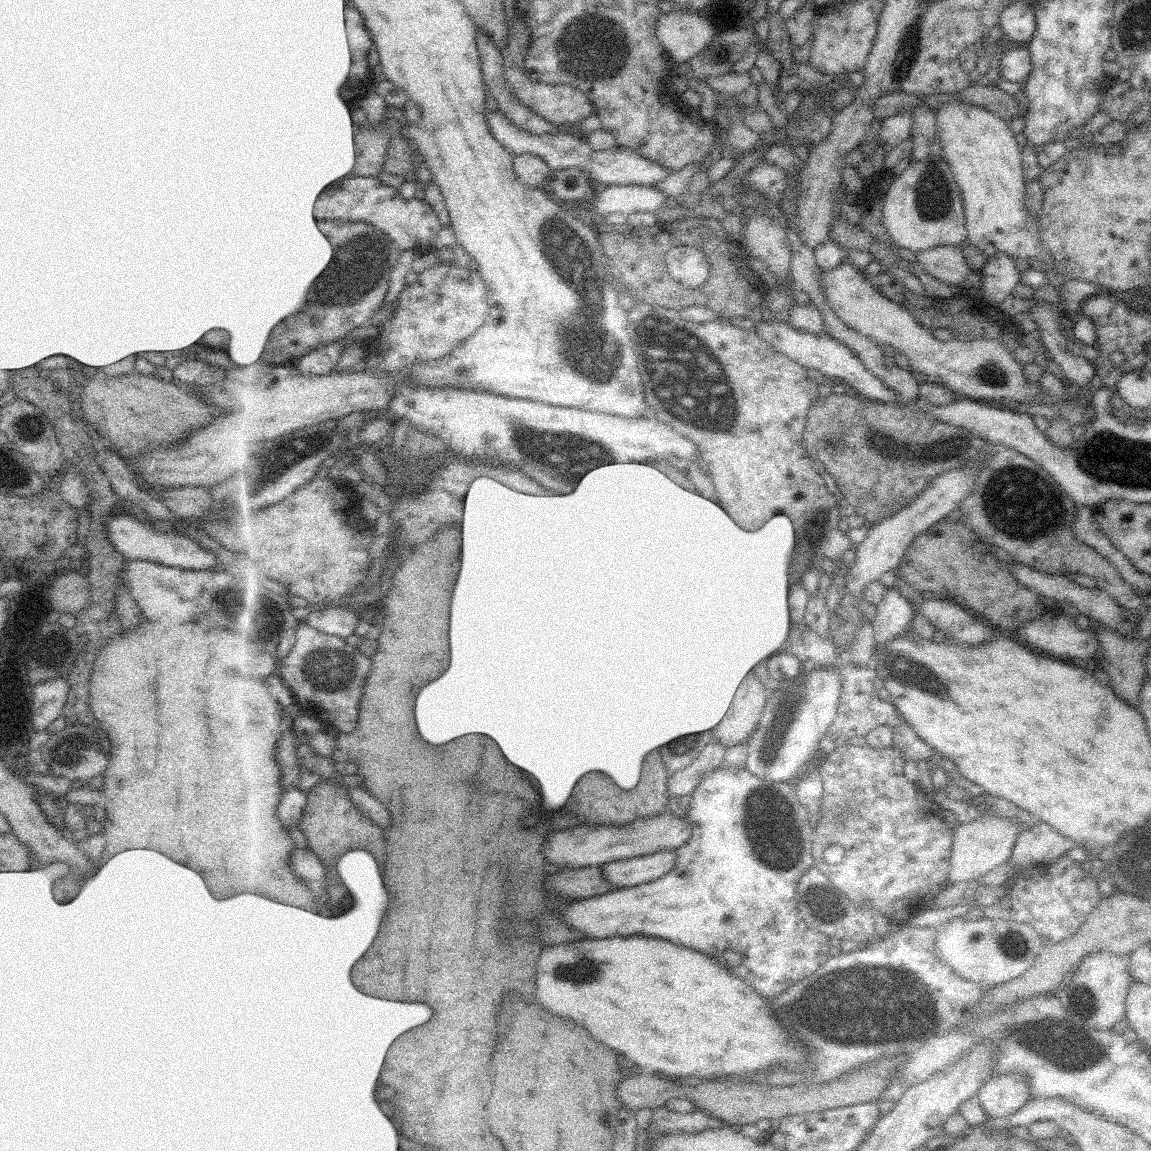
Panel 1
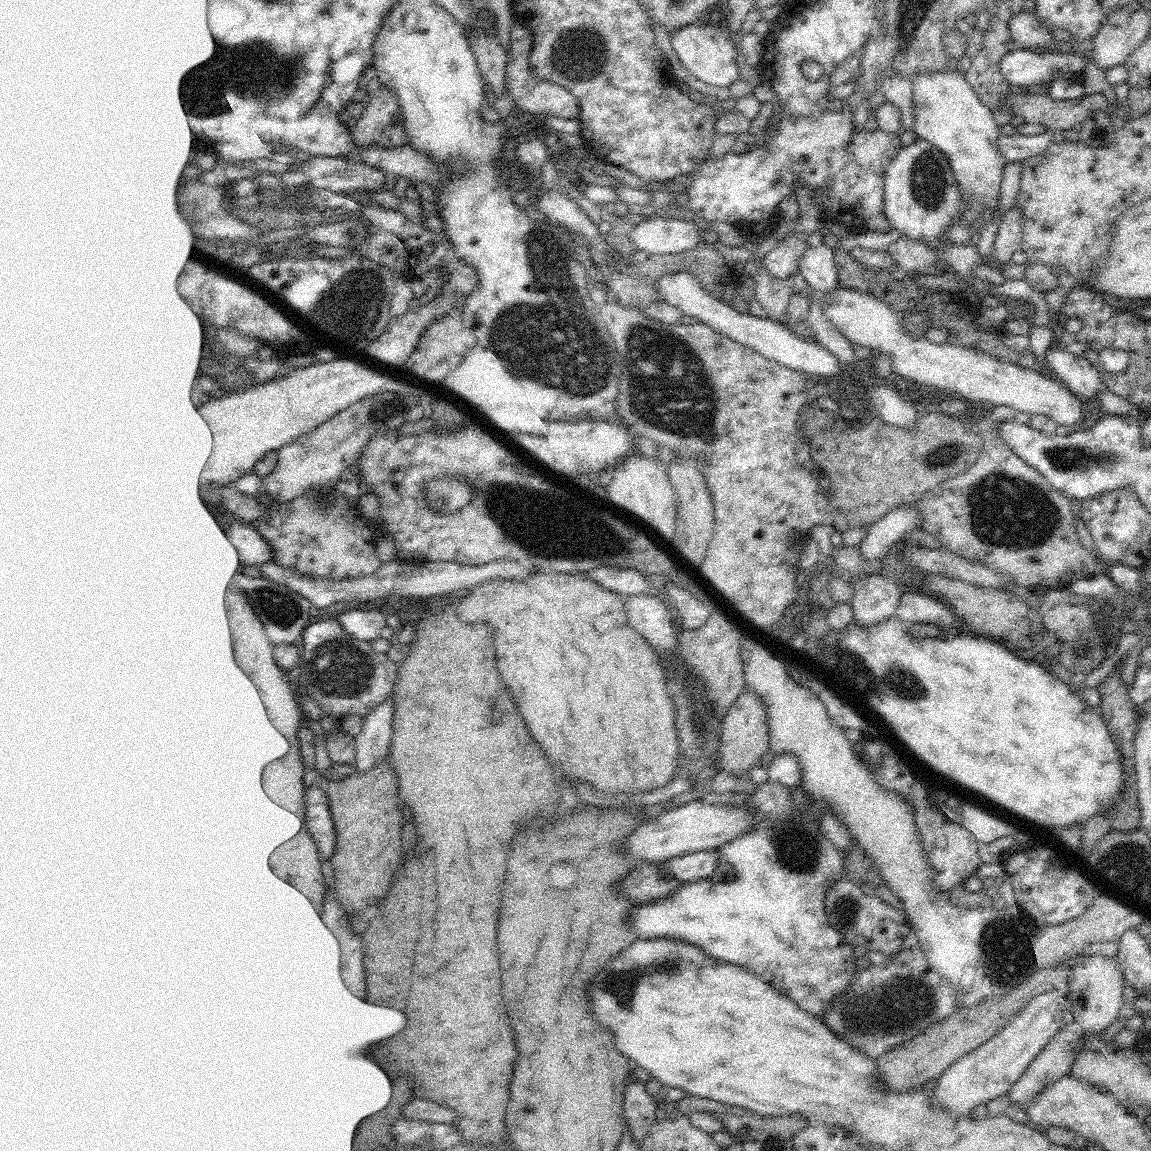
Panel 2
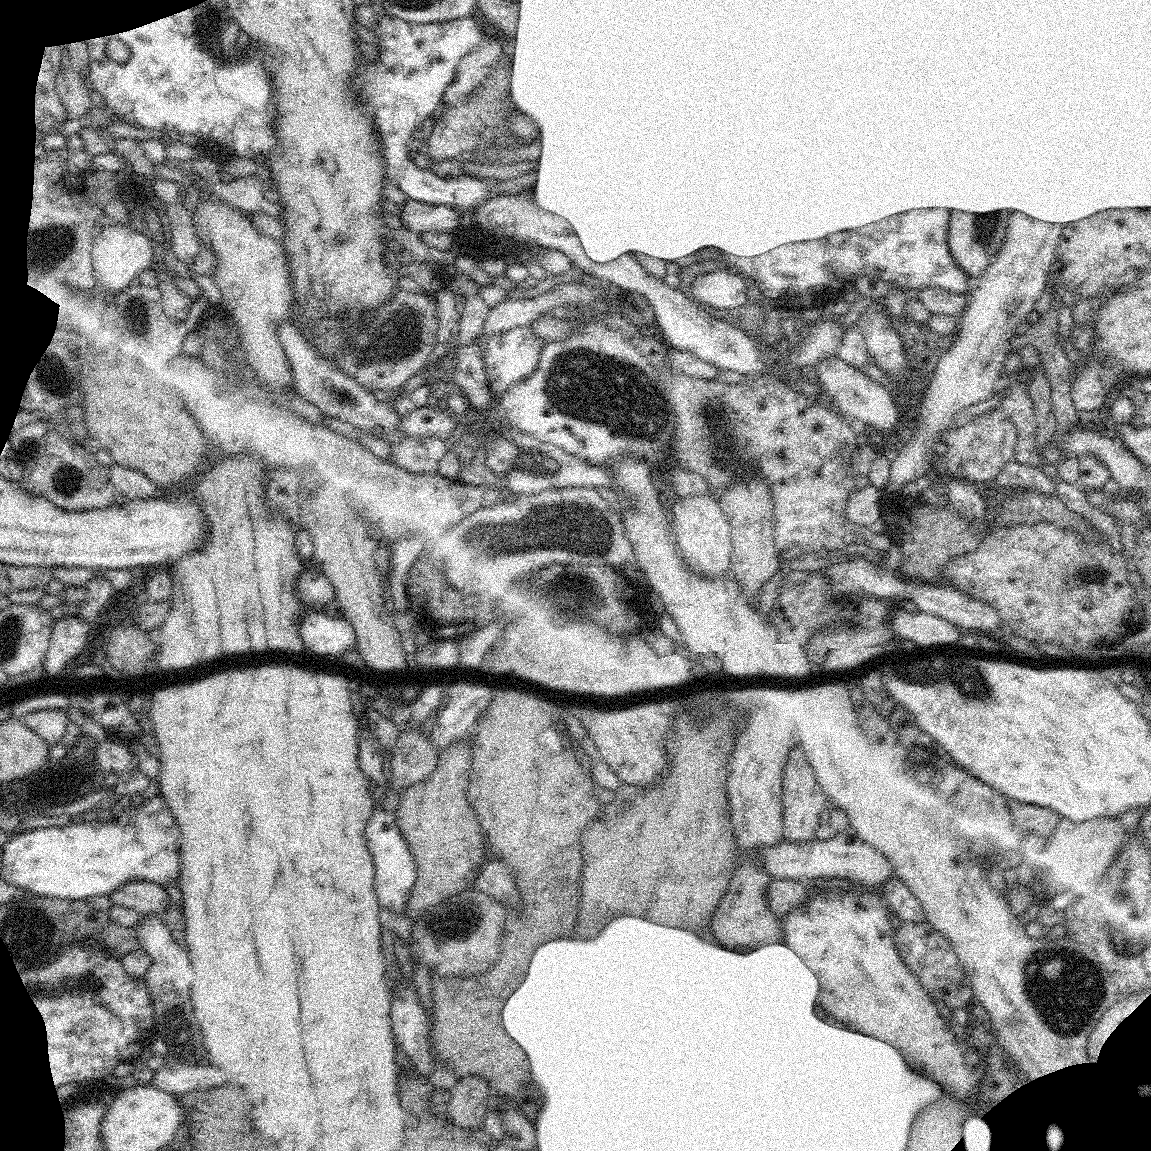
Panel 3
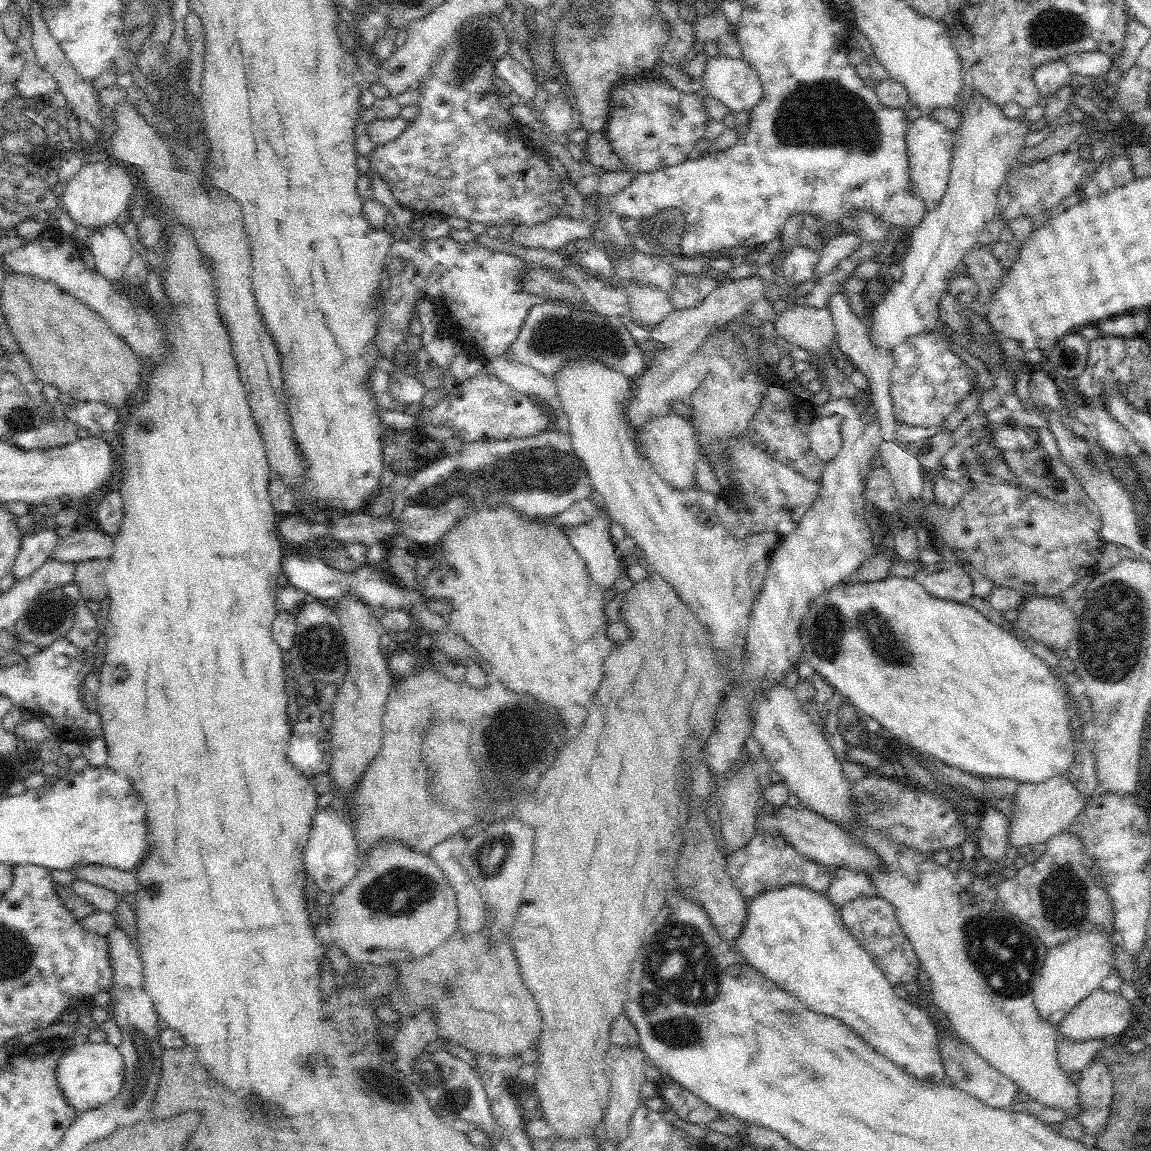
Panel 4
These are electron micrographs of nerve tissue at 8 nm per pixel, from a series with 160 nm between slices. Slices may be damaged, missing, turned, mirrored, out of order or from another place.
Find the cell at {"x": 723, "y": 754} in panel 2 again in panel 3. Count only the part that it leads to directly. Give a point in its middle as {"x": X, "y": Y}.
{"x": 803, "y": 799}

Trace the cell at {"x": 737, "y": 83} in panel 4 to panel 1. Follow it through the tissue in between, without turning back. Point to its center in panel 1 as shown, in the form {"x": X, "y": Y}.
{"x": 683, "y": 35}

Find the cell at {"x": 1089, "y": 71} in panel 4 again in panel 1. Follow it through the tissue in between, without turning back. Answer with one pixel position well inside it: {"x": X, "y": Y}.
{"x": 1018, "y": 20}

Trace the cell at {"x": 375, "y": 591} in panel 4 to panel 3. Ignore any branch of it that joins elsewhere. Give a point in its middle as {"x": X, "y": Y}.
{"x": 325, "y": 636}

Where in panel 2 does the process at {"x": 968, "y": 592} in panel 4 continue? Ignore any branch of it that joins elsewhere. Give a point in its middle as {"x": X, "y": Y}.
{"x": 913, "y": 609}

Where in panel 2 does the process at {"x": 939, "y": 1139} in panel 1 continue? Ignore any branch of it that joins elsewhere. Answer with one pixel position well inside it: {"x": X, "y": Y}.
{"x": 1070, "y": 1104}

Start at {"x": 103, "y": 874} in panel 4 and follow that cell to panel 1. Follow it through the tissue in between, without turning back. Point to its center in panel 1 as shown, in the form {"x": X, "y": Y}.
{"x": 5, "y": 855}

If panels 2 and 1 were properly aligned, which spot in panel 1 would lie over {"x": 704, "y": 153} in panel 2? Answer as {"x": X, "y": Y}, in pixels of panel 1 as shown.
{"x": 717, "y": 149}

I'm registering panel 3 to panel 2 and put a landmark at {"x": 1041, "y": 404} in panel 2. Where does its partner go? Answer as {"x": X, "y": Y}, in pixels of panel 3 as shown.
{"x": 1094, "y": 462}

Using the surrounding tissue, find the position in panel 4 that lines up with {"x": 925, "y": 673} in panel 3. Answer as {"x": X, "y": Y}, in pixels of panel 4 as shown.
{"x": 873, "y": 657}

